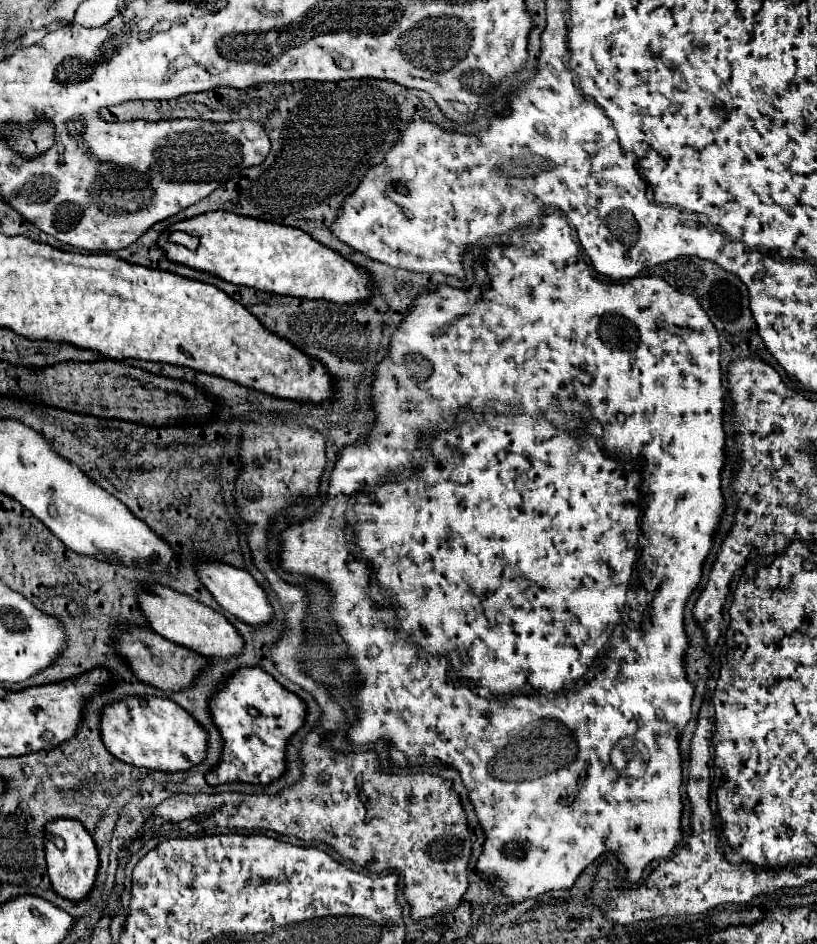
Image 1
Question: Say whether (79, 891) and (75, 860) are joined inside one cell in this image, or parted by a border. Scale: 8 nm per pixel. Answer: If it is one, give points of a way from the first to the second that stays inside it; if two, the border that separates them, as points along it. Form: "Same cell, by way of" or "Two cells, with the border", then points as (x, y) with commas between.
Same cell, by way of (81, 885)

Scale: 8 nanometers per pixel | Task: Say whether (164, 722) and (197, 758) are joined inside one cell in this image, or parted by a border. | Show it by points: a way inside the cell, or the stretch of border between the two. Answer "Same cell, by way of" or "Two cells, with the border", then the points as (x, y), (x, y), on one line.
Same cell, by way of (175, 728)

